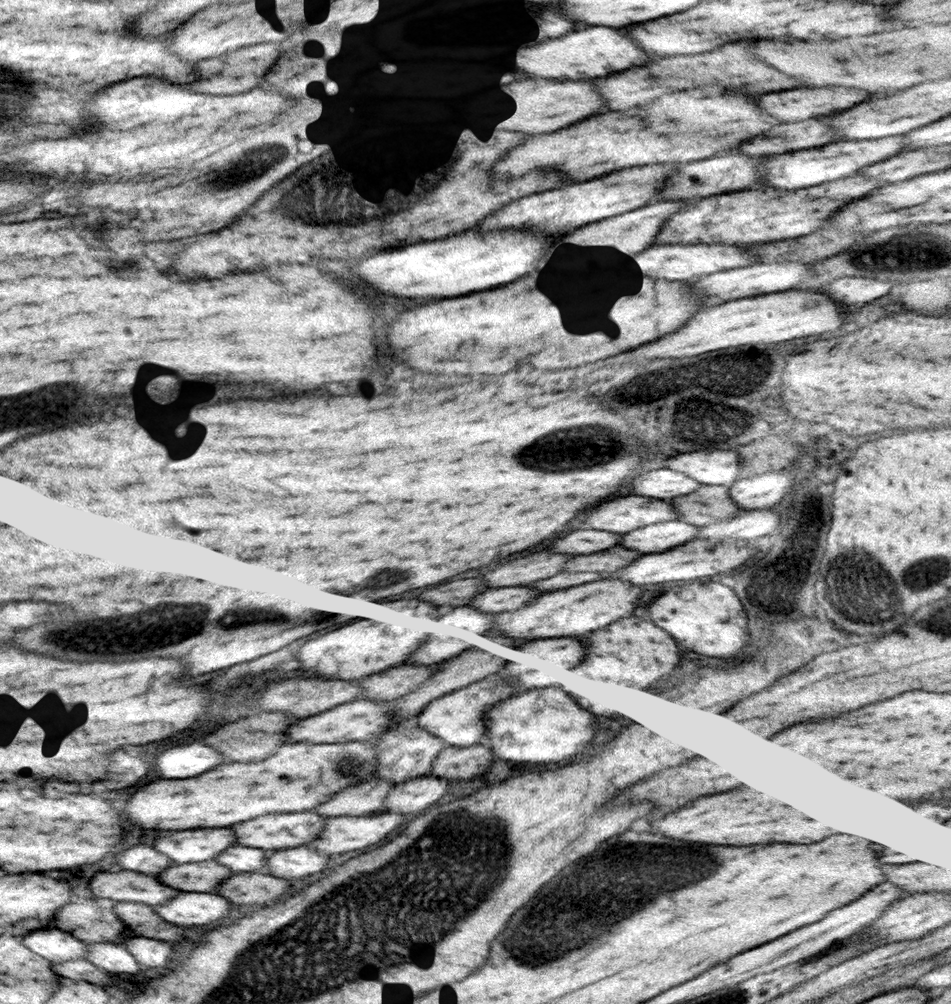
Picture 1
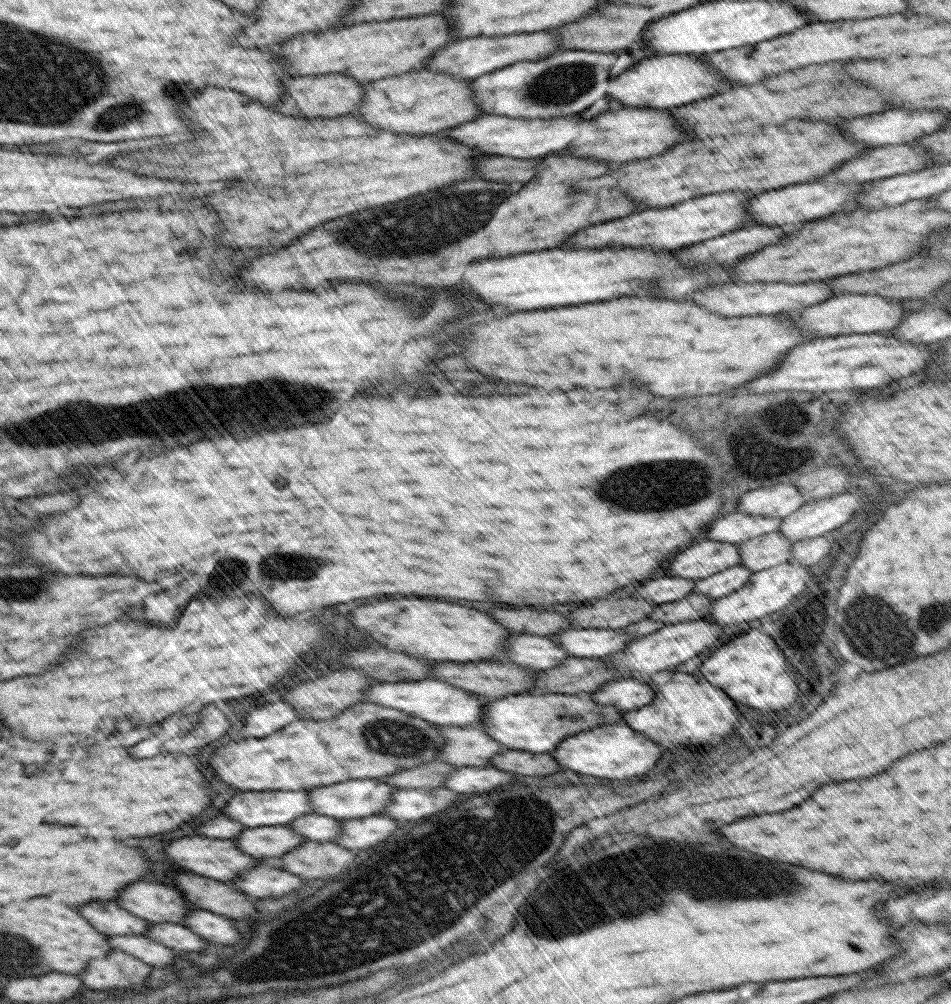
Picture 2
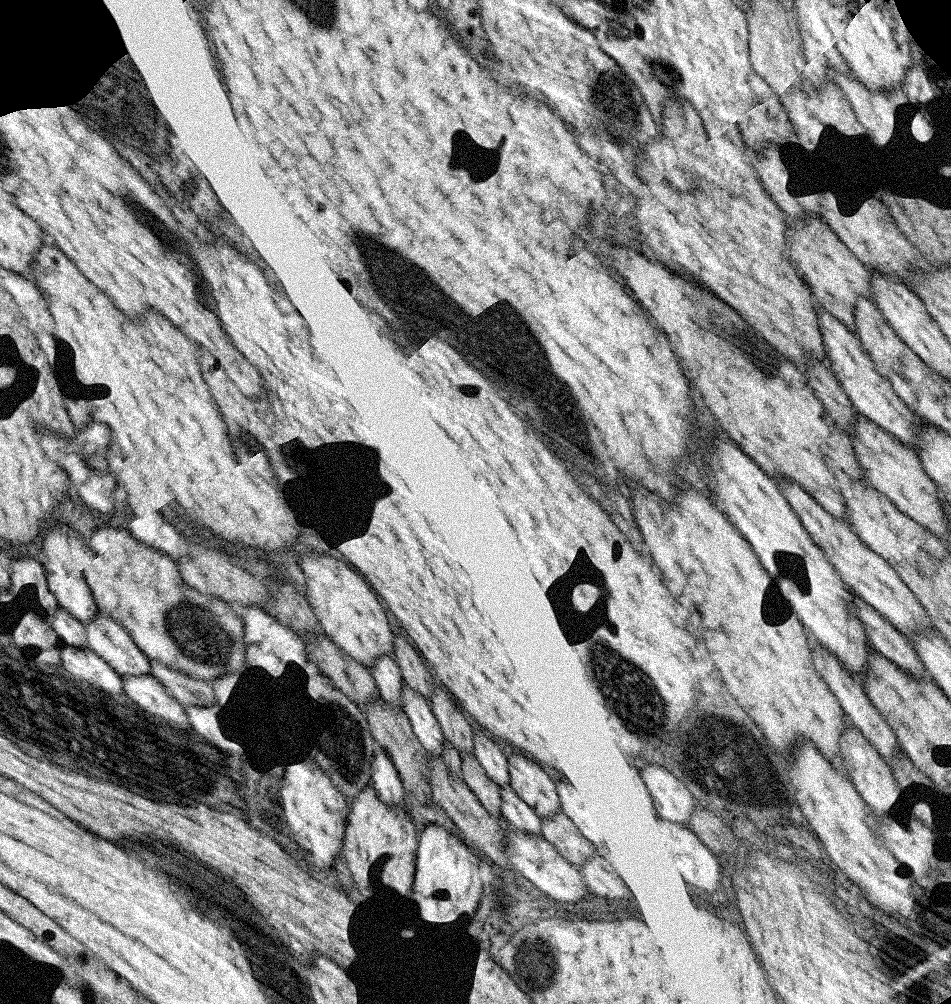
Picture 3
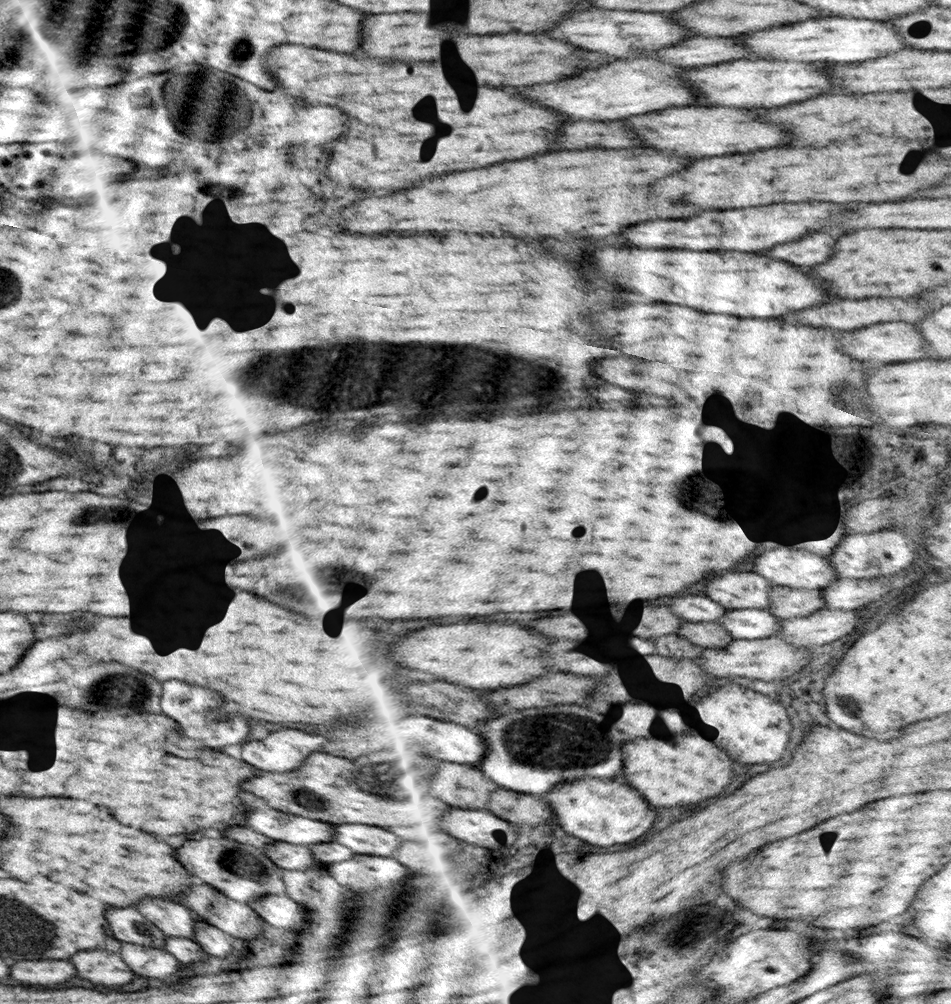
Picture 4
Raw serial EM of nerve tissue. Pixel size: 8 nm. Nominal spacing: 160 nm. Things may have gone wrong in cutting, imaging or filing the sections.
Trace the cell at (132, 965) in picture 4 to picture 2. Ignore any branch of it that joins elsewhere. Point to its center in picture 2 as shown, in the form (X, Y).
(153, 953)

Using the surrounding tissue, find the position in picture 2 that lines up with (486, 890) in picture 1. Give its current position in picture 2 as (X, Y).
(514, 861)

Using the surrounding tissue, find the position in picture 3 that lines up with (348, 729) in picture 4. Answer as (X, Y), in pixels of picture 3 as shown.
(238, 586)

